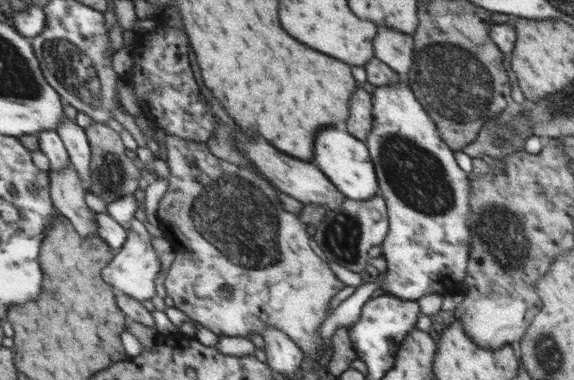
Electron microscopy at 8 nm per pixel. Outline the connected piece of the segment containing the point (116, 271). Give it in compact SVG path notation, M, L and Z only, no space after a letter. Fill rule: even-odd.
M140 227L131 228L127 242L103 270L105 282L141 302L150 300L155 294L153 278L159 270L159 260L149 240Z

